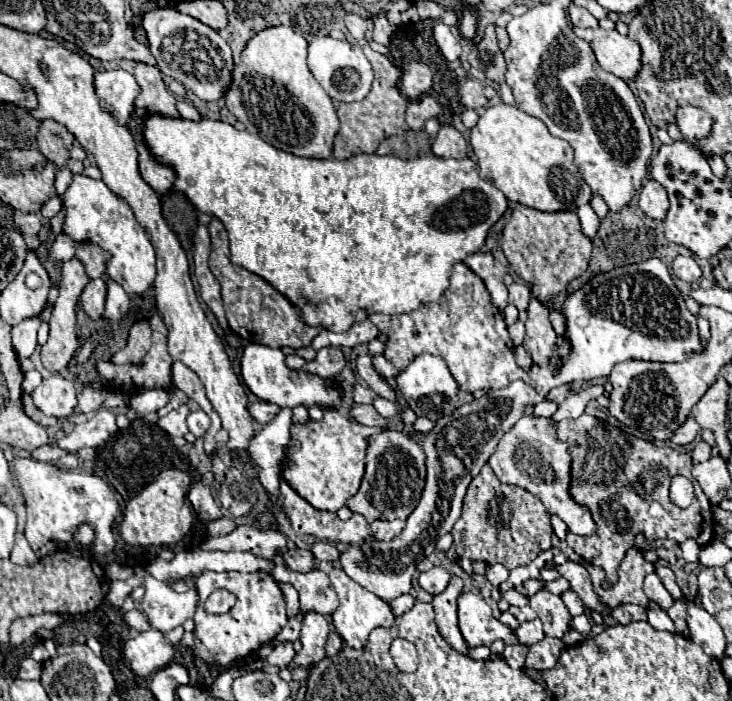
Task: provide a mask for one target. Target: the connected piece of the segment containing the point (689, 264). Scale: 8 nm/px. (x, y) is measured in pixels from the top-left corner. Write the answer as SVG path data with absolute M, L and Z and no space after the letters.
M678 255L678 257L672 261L672 271L674 271L674 275L676 275L678 279L688 281L688 283L694 283L694 281L698 281L698 279L702 277L702 271L700 271L696 259L692 259L692 257L682 257L682 255Z

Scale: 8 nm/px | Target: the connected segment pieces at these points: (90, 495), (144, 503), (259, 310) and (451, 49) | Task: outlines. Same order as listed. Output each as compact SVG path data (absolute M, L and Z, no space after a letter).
M16 459L14 473L24 493L26 511L28 511L24 535L34 551L38 551L48 541L70 543L74 533L78 531L78 525L82 523L88 523L96 533L92 543L94 553L104 555L114 549L116 541L112 533L112 523L120 513L120 503L118 503L120 495L112 487L108 487L100 477L62 469L58 465L36 459Z
M176 468L166 469L160 477L146 485L134 499L128 501L124 509L124 521L120 525L120 537L128 545L174 545L178 543L191 528L193 522L193 509L188 501L190 489L190 475Z
M212 219L208 225L210 237L212 237L212 255L210 255L210 271L222 285L222 299L226 309L226 319L230 323L230 329L240 335L246 341L262 343L268 347L308 347L312 339L322 331L320 327L308 327L304 321L300 321L300 309L294 307L284 295L280 295L272 285L268 285L262 277L232 265L230 261L230 249L228 249L228 235L224 225L218 219Z
M438 21L434 25L434 39L436 39L436 45L440 47L440 53L446 57L446 61L456 61L460 57L460 53L462 53L460 43L448 25Z

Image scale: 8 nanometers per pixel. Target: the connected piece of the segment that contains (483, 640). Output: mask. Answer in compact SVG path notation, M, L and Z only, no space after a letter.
M462 593L458 597L458 625L468 647L490 647L496 639L502 639L506 645L518 643L514 631L502 625L492 615L490 605L474 593Z

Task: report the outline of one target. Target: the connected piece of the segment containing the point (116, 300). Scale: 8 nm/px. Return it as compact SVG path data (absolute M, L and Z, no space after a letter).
M108 281L108 297L106 297L106 311L104 317L108 321L120 321L126 319L130 309L130 297L126 295L126 291L116 285L114 281Z

